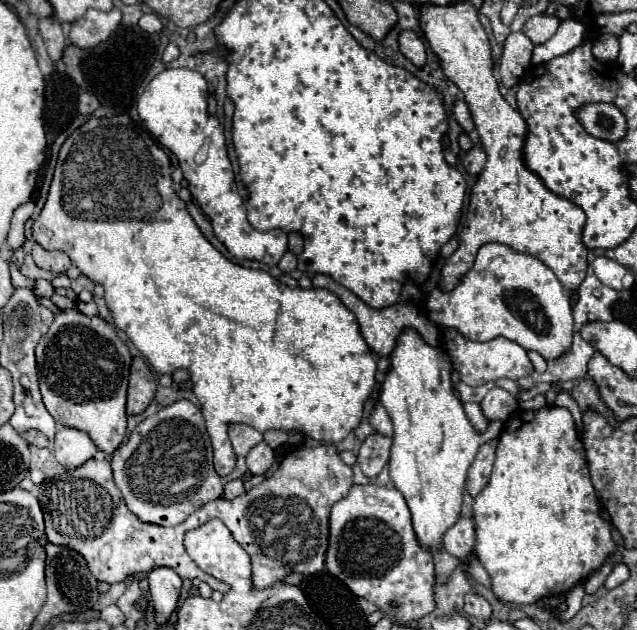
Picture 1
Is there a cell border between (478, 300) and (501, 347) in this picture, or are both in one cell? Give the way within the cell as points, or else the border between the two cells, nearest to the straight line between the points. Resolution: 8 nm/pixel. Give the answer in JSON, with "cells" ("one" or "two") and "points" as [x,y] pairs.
{"cells":"two","points":[[439,329],[443,327],[457,328],[466,338],[480,342],[503,336],[508,338],[508,340],[517,342],[522,348],[529,351]]}

